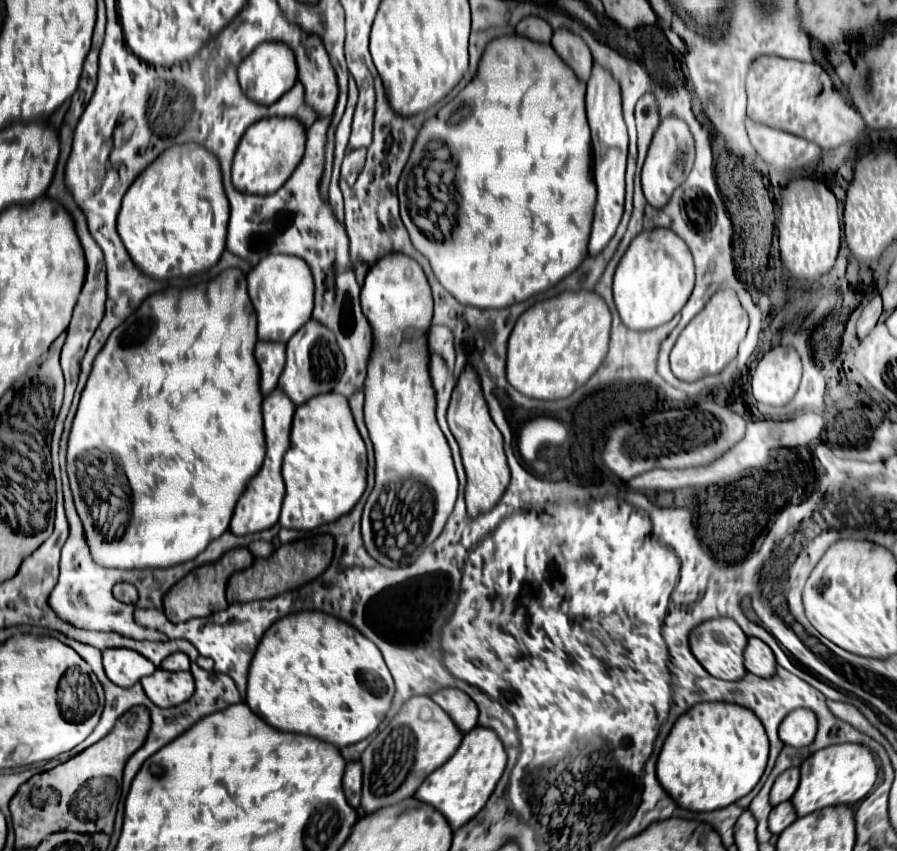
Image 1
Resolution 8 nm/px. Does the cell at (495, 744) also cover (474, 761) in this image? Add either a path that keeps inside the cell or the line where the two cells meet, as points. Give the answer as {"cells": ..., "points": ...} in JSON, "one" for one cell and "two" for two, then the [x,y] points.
{"cells":"one","points":[[491,744],[488,754]]}

